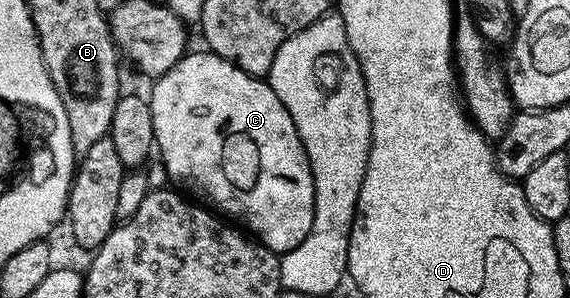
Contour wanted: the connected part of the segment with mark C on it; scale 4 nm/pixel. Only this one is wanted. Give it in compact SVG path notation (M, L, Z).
M210 50L202 51L188 51L179 59L177 66L173 66L173 70L169 70L164 76L158 77L152 83L155 85L151 88L149 99L153 110L153 130L155 131L157 156L163 159L163 168L173 179L180 180L189 191L199 192L200 198L198 197L198 199L210 205L216 213L222 214L224 217L232 216L232 218L227 217L232 221L244 220L248 228L246 231L266 248L277 254L293 250L297 246L301 246L301 242L305 242L305 238L313 226L313 210L315 209L313 174L309 166L309 158L305 154L305 146L297 134L297 126L293 126L293 118L289 118L289 110L285 110L285 106L281 106L281 98L277 98L277 94L273 94L271 85L267 83L266 79L245 74L245 70L225 62L225 58L216 56Z

